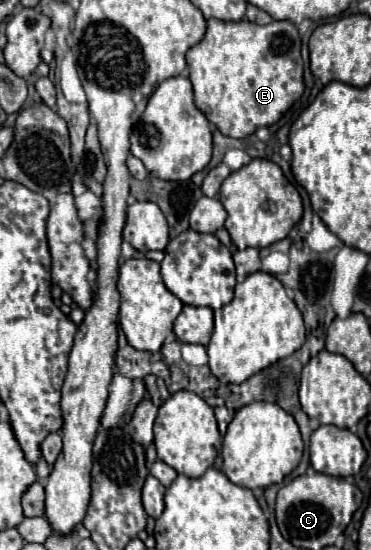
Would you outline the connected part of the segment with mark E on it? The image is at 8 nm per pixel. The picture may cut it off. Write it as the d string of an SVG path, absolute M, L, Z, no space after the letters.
M218 19L208 21L204 39L186 53L190 83L194 87L194 103L206 115L210 123L226 137L248 137L258 127L274 125L304 93L304 63L300 55L300 35L290 21L272 21L268 25L256 25L248 19L226 23Z

